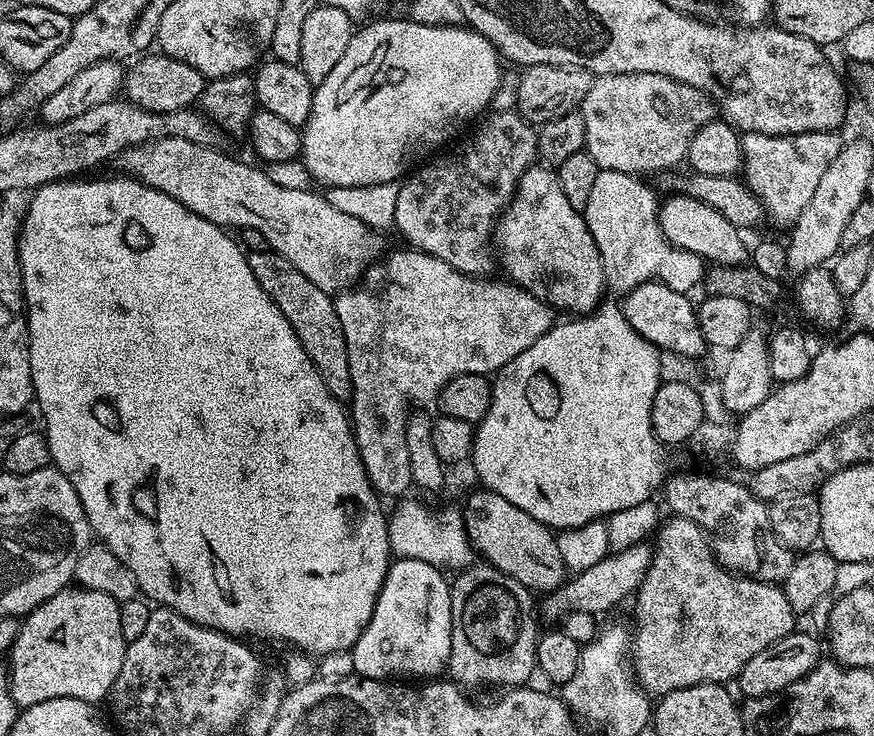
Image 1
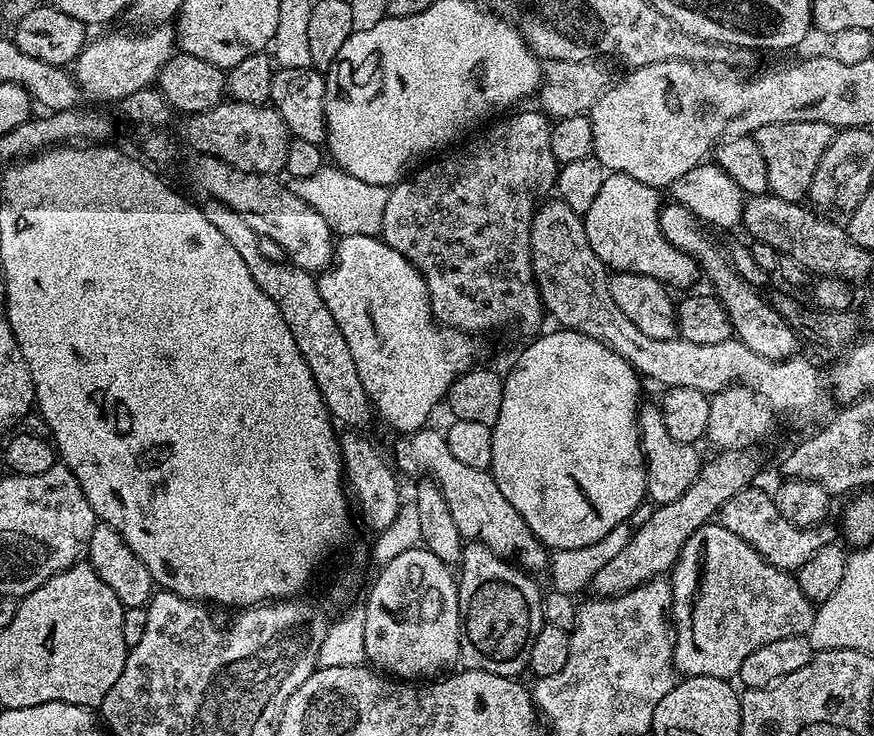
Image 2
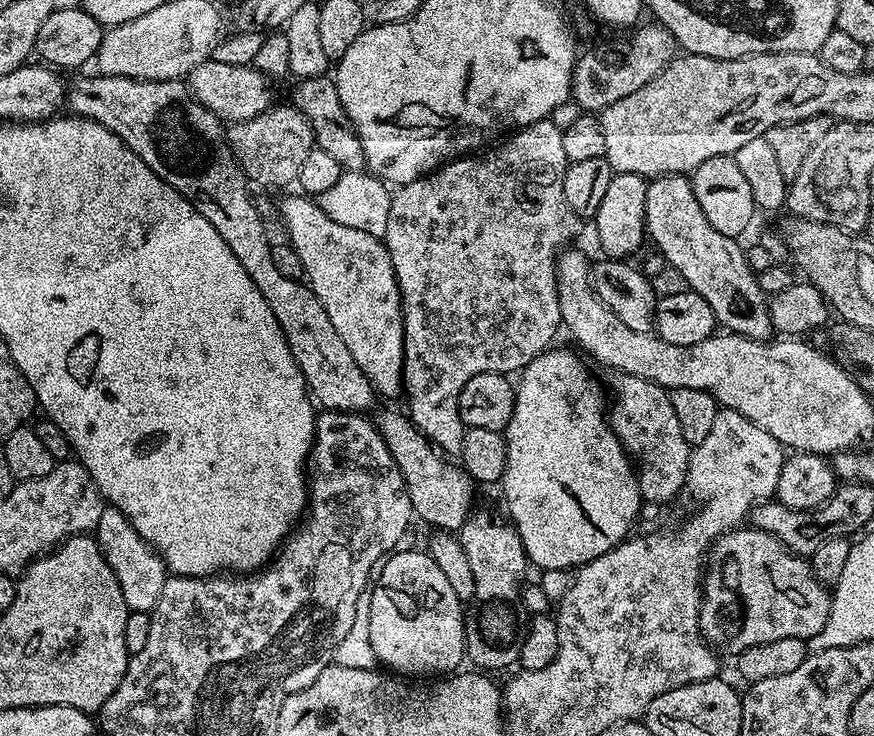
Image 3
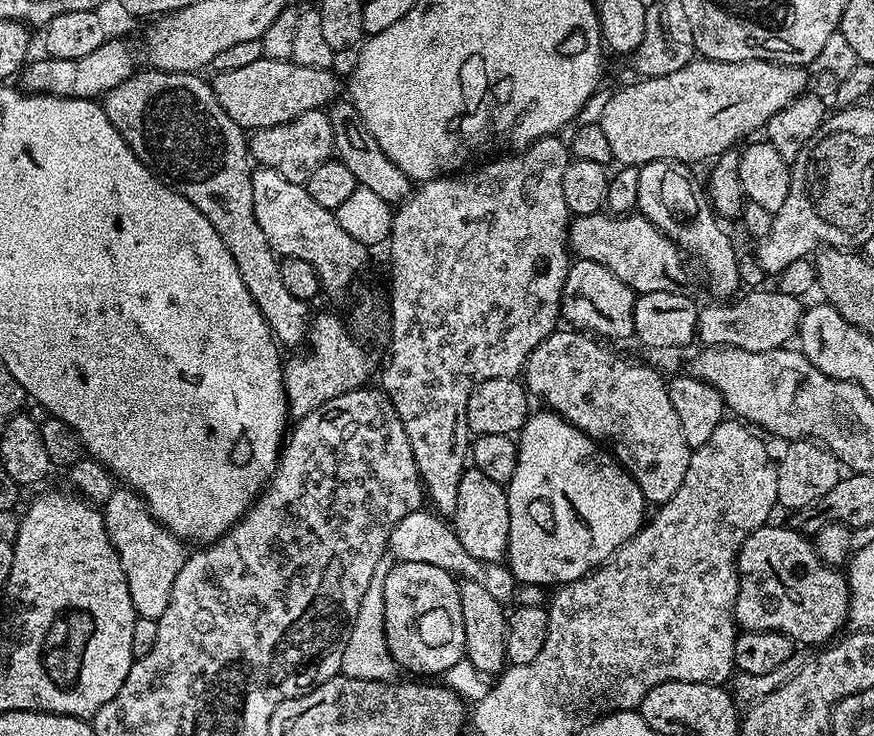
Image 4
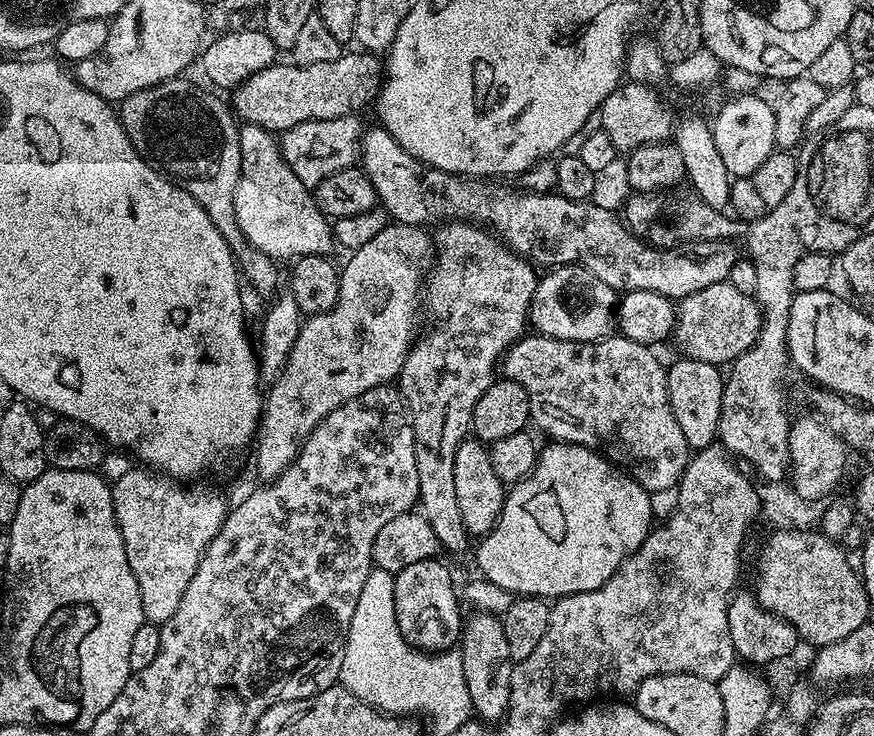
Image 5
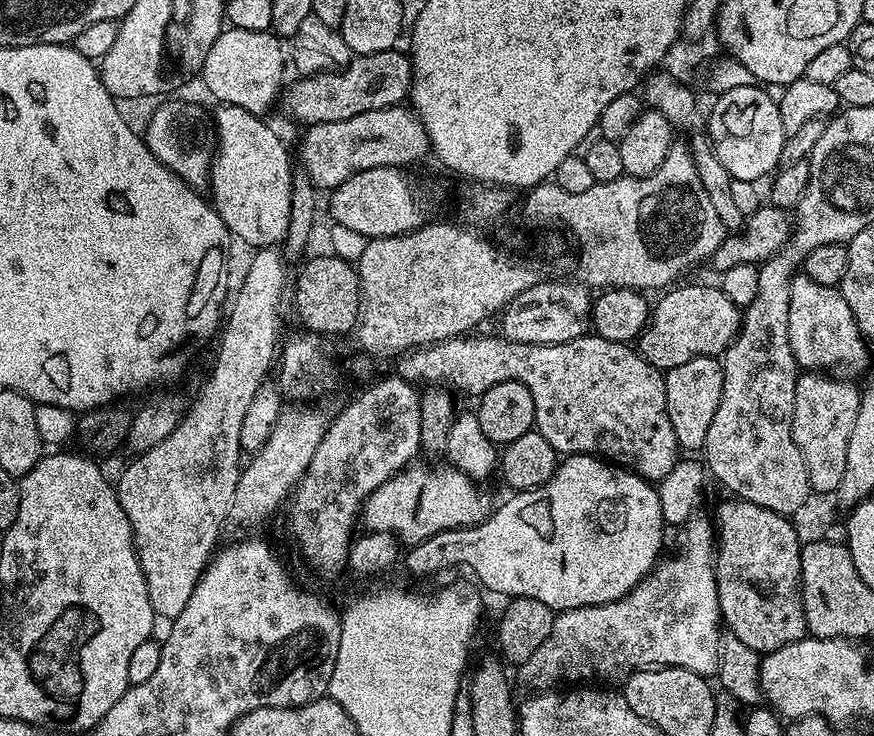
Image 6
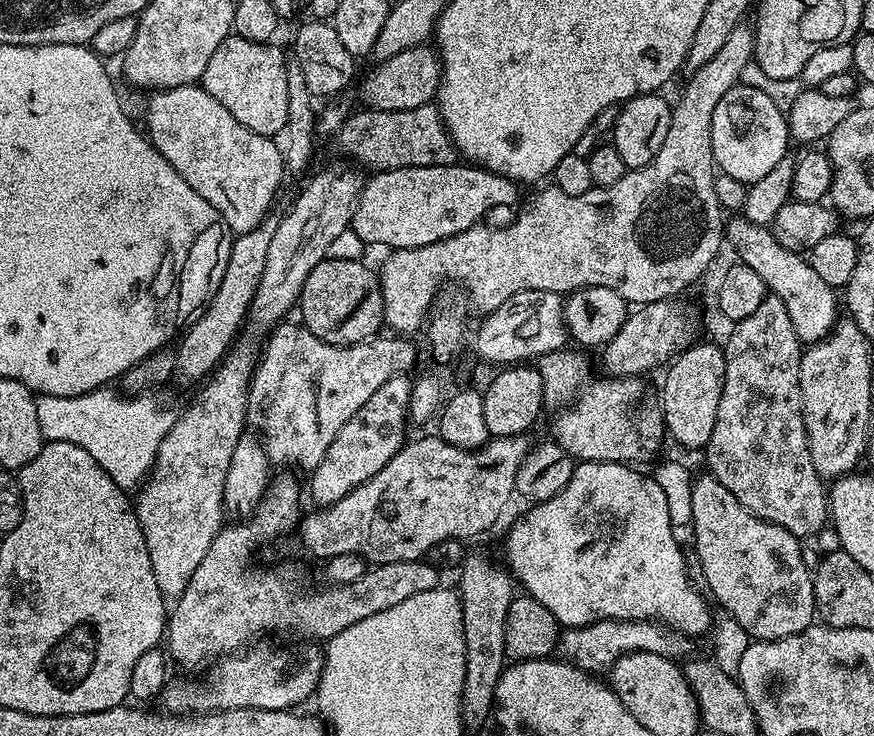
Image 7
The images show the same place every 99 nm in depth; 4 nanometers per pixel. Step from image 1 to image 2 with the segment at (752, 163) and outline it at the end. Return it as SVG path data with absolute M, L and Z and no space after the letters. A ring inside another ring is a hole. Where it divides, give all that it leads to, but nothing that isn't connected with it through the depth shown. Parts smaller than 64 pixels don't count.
M824 120L770 122L766 126L758 126L754 139L762 150L762 158L766 158L768 192L786 202L803 201L810 190L814 170L818 170L818 162L822 162L833 135L832 125Z

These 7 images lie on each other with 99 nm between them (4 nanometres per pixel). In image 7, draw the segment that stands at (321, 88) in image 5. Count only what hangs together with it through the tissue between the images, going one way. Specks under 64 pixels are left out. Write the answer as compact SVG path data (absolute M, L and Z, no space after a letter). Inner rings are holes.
M427 43L419 44L379 61L375 67L376 69L364 81L359 81L360 96L364 99L365 109L373 112L401 112L414 110L418 106L435 101L442 71L440 54L435 47Z

